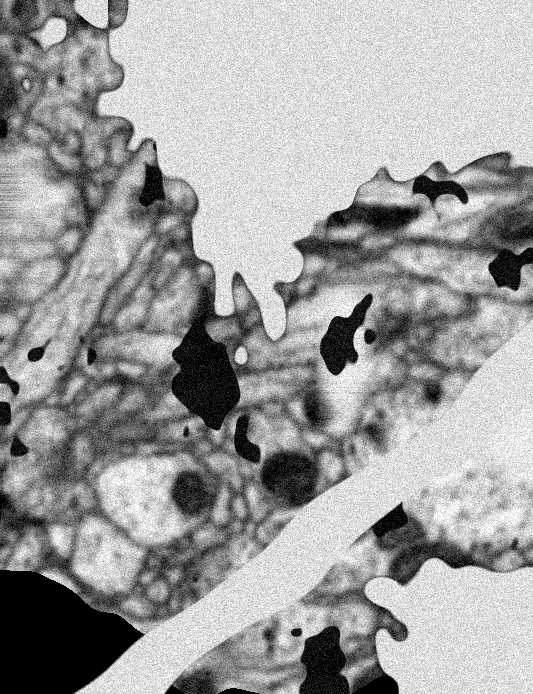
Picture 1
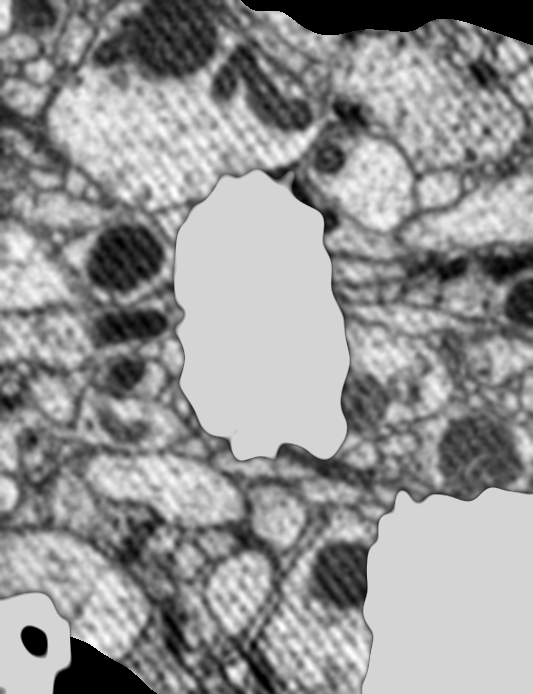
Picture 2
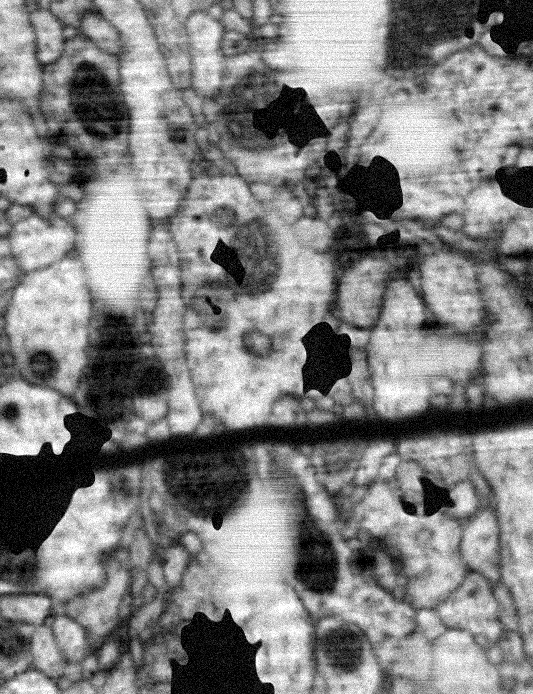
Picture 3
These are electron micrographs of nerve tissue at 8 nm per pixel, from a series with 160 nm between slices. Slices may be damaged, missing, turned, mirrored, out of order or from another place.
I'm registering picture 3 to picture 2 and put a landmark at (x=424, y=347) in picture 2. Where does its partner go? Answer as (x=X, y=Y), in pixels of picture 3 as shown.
(x=180, y=205)

